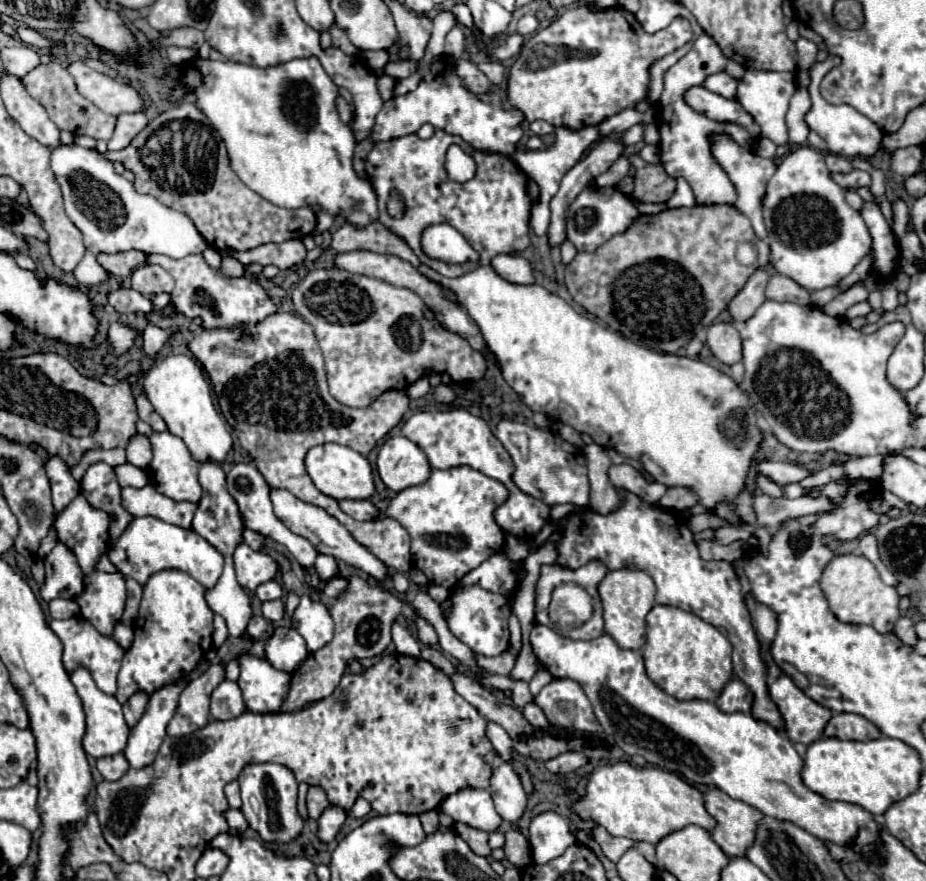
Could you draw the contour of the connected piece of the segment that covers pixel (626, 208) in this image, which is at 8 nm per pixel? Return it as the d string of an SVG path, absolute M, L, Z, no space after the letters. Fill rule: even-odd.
M587 187L569 207L567 239L577 247L577 251L595 251L599 245L609 241L609 237L625 233L625 229L629 229L629 225L637 217L639 209L635 207L635 203L615 187L605 187L605 191L599 187Z

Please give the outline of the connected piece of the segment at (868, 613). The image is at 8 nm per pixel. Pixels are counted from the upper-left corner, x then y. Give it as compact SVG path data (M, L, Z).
M849 553L833 557L831 563L823 569L821 589L829 601L829 609L843 623L867 623L879 633L889 633L901 617L899 593L895 587L889 587L881 581L873 563L863 555Z

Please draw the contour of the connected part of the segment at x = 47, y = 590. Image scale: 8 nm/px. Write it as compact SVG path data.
M57 543L45 557L45 583L39 589L39 597L43 601L73 601L81 595L83 587L83 571L79 569L75 553L65 543Z

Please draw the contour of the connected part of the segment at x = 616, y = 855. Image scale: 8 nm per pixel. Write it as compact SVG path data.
M595 827L595 829L593 829L593 837L595 837L595 841L601 845L603 855L605 855L609 861L613 861L613 863L617 863L617 861L621 859L621 855L635 845L631 839L611 837L603 827Z

